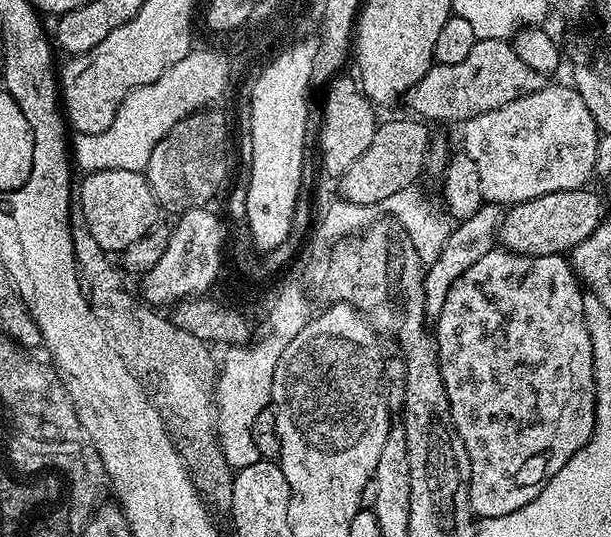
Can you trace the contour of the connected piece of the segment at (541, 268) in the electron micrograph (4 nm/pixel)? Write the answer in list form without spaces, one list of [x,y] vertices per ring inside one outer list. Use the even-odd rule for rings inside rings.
[[[496,247],[481,255],[457,283],[449,287],[449,295],[445,295],[445,307],[441,307],[437,320],[433,325],[435,346],[439,348],[439,366],[441,377],[445,383],[445,391],[449,399],[449,407],[453,415],[453,423],[457,427],[457,435],[461,435],[461,443],[465,443],[465,451],[469,455],[471,468],[471,486],[469,487],[469,503],[476,518],[500,517],[509,515],[525,503],[537,499],[543,488],[589,443],[595,430],[595,380],[593,379],[593,343],[589,339],[589,327],[585,327],[583,314],[583,294],[581,282],[572,269],[570,260],[563,255],[541,255],[526,257],[520,253],[511,253],[508,249]]]

